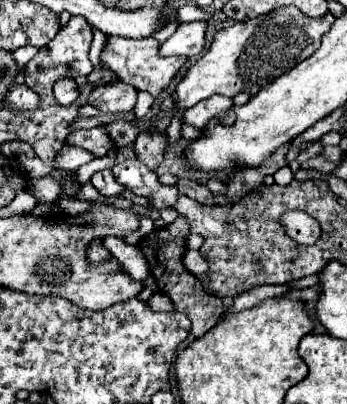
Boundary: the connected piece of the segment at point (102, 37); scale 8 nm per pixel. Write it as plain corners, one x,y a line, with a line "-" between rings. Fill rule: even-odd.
91,25
90,27
92,29
93,40
90,47
89,59
95,67
100,67
101,63
99,60
99,56
101,51
103,50
104,42
106,41
107,36
100,30
94,29

